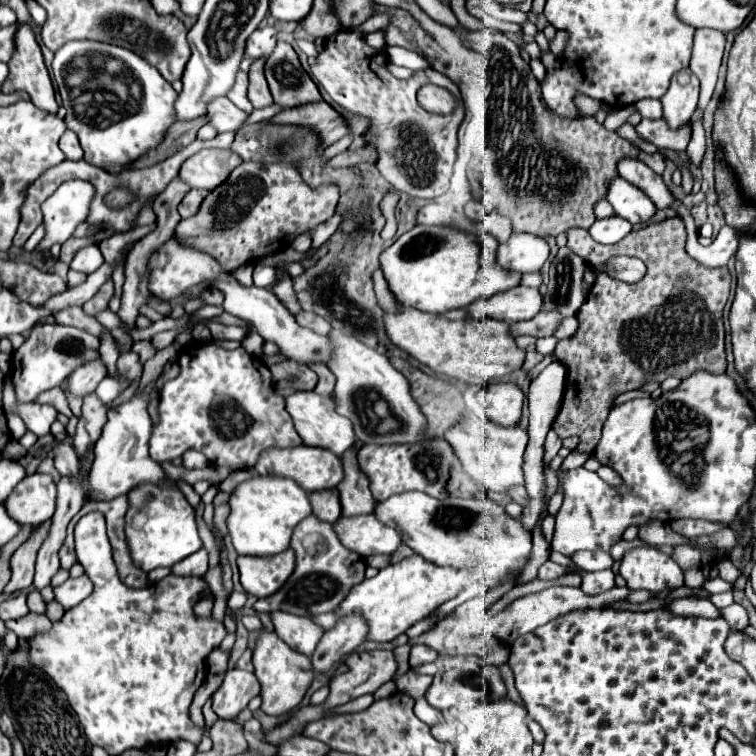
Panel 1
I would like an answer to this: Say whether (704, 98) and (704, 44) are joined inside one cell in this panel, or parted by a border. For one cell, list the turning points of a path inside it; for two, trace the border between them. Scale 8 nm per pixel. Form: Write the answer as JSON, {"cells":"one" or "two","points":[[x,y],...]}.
{"cells":"one","points":[[708,71]]}

